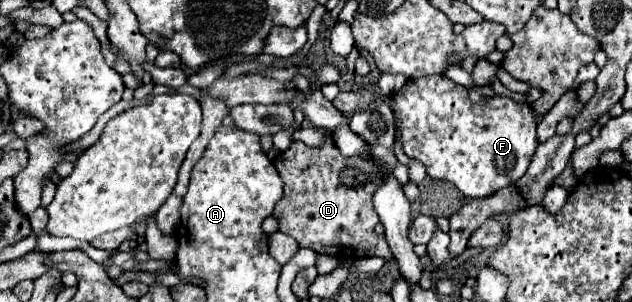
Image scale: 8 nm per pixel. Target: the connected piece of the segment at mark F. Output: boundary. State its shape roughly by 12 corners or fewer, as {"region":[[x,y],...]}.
{"region":[[440,74],[392,96],[402,152],[466,198],[526,174],[526,102]]}

